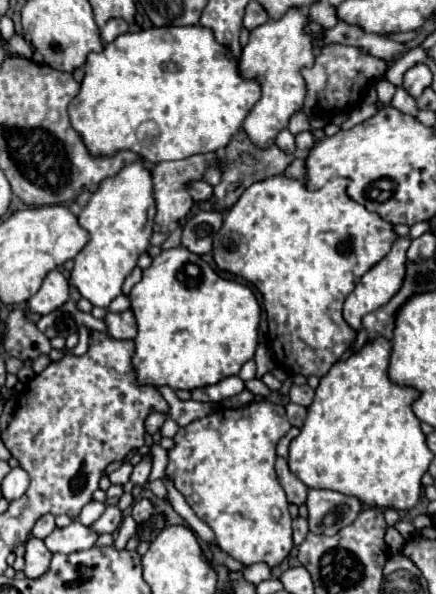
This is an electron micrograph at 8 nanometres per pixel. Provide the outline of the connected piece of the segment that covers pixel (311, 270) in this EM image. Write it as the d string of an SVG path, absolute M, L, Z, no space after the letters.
M284 174L270 176L244 190L238 202L226 212L220 232L236 232L244 238L248 248L242 258L222 258L220 252L216 252L214 260L218 268L242 276L262 292L264 308L268 312L268 334L274 360L278 366L290 366L294 374L314 374L322 378L348 350L356 338L356 332L344 322L342 304L360 282L360 272L364 276L390 252L390 246L398 240L398 234L390 222L382 220L374 212L368 212L362 204L354 202L346 194L348 182L348 178L334 178L318 190L308 190L304 180L288 178Z

